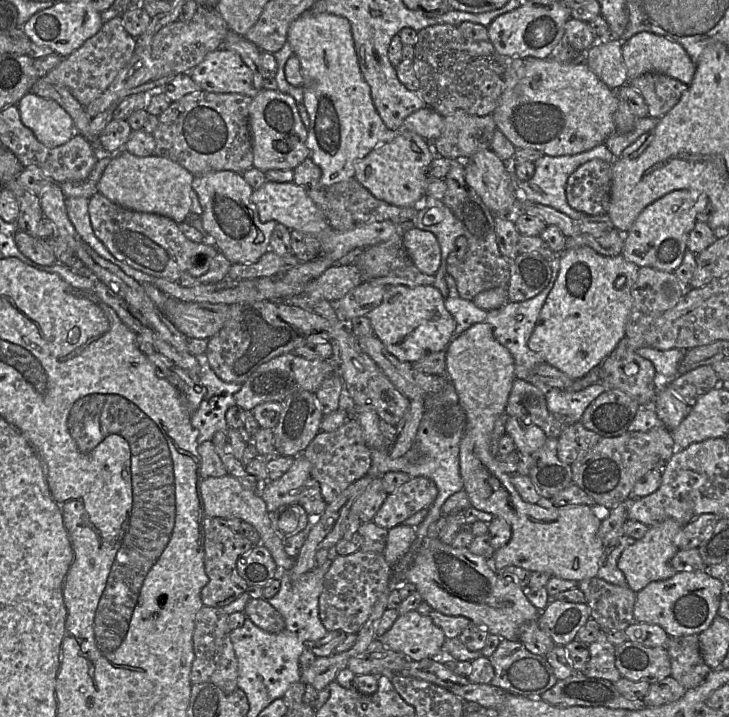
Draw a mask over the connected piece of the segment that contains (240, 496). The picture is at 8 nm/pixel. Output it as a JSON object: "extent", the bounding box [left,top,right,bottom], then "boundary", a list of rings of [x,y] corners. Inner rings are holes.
{"extent":[201,474,295,571],"boundary":[[[226,474],[221,477],[208,477],[201,480],[202,503],[205,516],[221,517],[224,519],[239,518],[253,525],[261,536],[261,544],[271,553],[280,571],[290,570],[295,563],[295,558],[285,552],[284,542],[274,533],[271,517],[259,491],[244,488],[233,476]]]}

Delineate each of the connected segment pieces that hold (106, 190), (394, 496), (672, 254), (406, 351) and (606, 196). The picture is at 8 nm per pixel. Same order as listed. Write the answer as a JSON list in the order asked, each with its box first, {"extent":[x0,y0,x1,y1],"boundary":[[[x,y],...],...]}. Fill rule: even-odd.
[{"extent":[97,149,194,223],"boundary":[[[124,149],[112,154],[112,159],[105,168],[100,180],[97,183],[97,190],[113,203],[133,211],[153,213],[165,216],[174,222],[183,223],[191,213],[190,192],[193,190],[194,176],[180,164],[157,155],[138,157]]]},{"extent":[372,476,438,530],"boundary":[[[423,476],[410,477],[407,482],[387,495],[372,521],[389,530],[420,510],[429,509],[437,494],[438,489],[433,480]]]},{"extent":[622,190,709,272],"boundary":[[[676,190],[655,200],[638,216],[627,231],[622,256],[641,267],[652,267],[664,272],[674,272],[683,261],[690,232],[696,224],[696,215],[703,211],[709,199],[697,190]]]},{"extent":[366,286,456,363],"boundary":[[[388,286],[381,303],[366,316],[374,335],[387,350],[400,361],[409,363],[446,351],[456,328],[454,318],[445,307],[444,298],[434,286]]]},{"extent":[565,159,612,216],"boundary":[[[593,159],[579,166],[565,187],[566,199],[574,210],[589,216],[606,215],[611,193],[612,163]]]}]

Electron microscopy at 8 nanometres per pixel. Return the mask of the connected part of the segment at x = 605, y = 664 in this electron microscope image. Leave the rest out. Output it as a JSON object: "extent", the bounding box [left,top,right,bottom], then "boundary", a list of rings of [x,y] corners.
{"extent":[582,629,621,683],"boundary":[[[602,629],[597,639],[588,645],[590,659],[582,671],[587,677],[602,678],[615,683],[621,674],[615,664],[615,649]]]}

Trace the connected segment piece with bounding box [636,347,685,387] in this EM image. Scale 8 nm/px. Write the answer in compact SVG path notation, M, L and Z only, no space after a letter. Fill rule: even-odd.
M644 347L639 348L636 353L652 362L658 374L658 383L663 387L679 375L679 364L685 355L685 350L678 348L658 350Z

